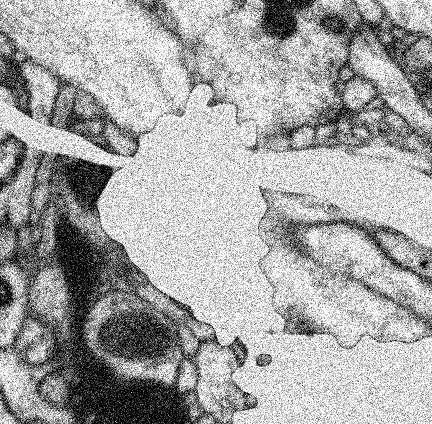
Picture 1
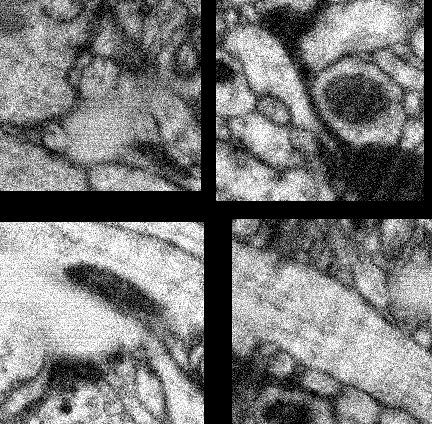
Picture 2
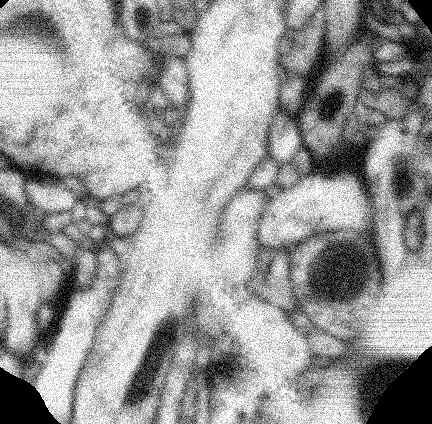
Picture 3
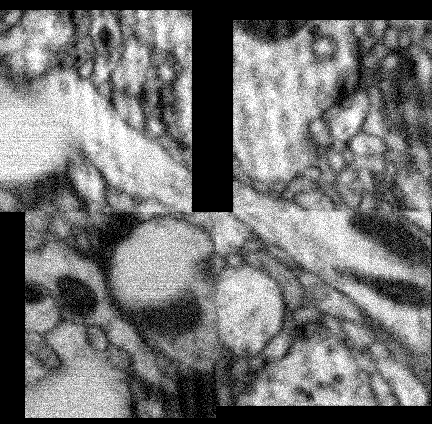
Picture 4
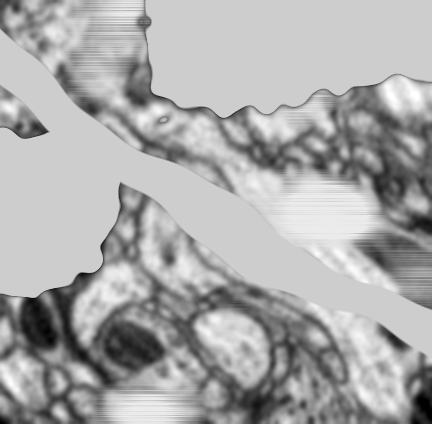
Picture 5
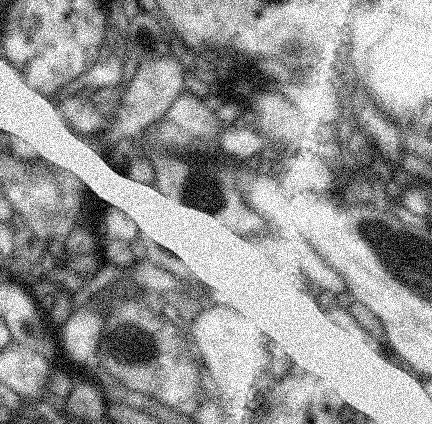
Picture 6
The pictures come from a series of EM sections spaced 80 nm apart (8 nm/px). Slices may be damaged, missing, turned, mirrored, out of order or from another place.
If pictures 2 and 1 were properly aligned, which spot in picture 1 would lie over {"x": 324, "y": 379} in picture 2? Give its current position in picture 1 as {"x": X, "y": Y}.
{"x": 120, "y": 134}

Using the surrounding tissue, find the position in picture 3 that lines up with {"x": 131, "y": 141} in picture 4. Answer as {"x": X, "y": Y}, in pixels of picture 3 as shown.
{"x": 201, "y": 123}

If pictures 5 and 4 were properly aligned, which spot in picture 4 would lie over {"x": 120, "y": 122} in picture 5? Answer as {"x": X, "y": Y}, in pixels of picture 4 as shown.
{"x": 81, "y": 144}

